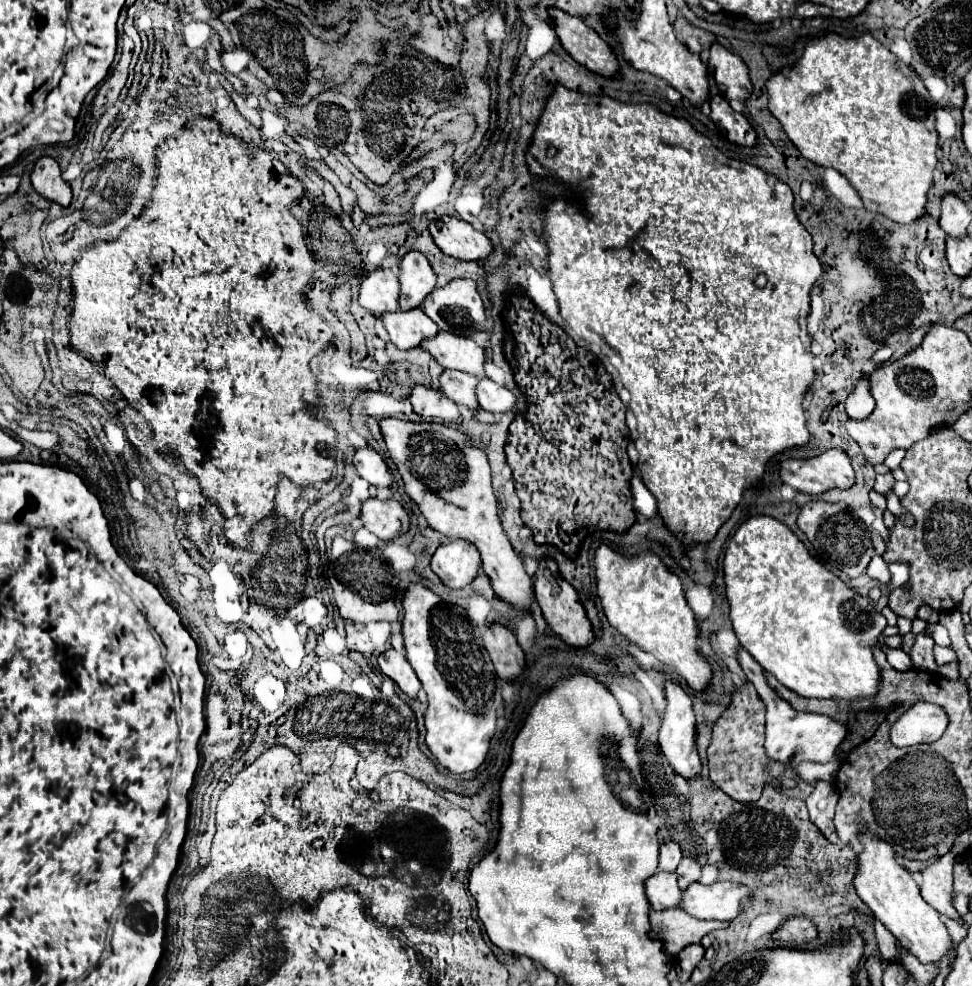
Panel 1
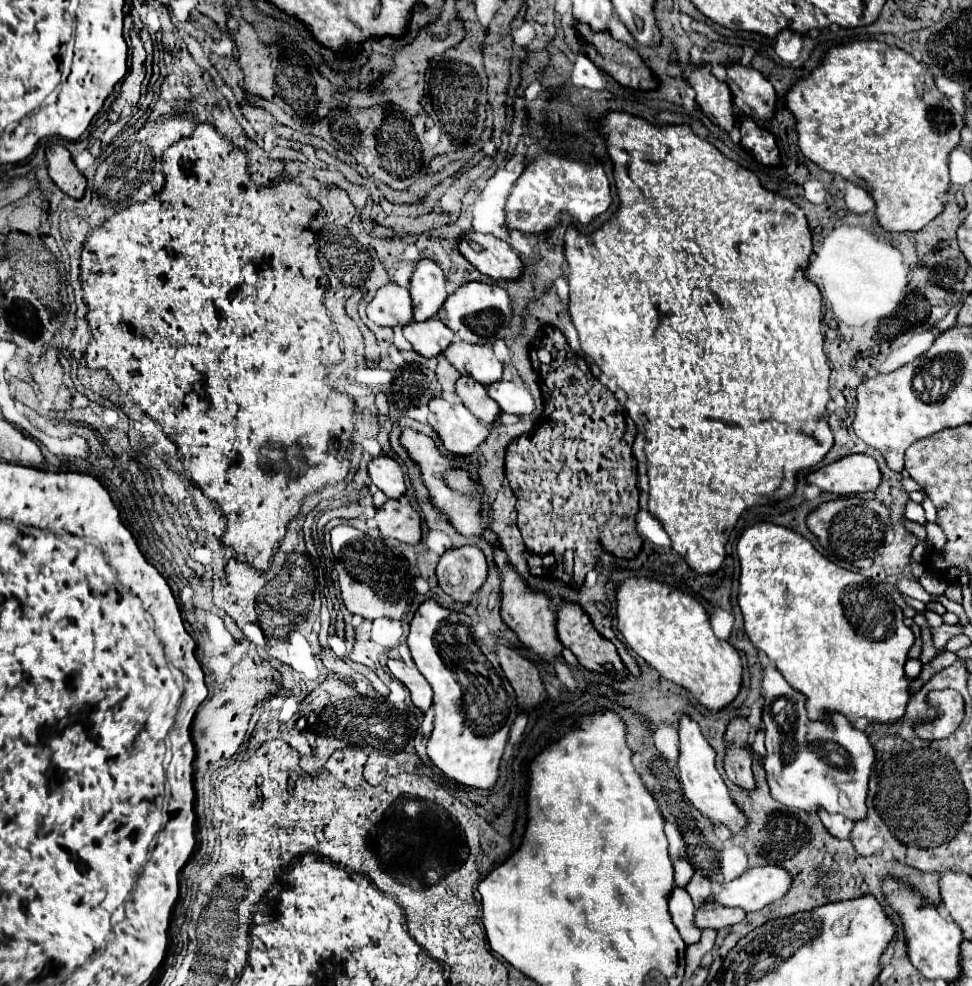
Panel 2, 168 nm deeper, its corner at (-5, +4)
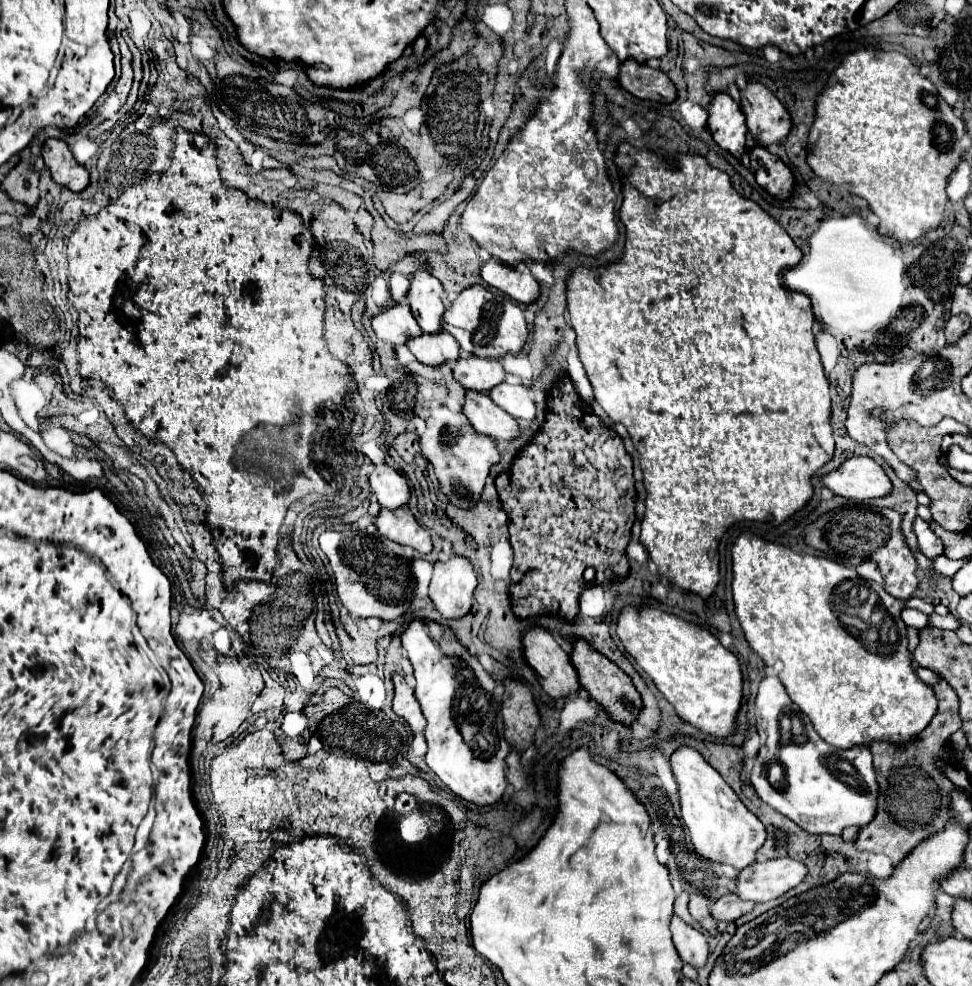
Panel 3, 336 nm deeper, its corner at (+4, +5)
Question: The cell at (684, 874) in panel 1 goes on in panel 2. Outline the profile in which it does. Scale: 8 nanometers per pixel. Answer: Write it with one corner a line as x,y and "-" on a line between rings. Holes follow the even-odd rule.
694,873
692,879
686,883
686,891
690,893
690,897
692,897
692,901
696,905
700,905
700,903
704,903
706,899
712,897
710,887
712,887
712,881
702,877
702,875
698,875
698,873

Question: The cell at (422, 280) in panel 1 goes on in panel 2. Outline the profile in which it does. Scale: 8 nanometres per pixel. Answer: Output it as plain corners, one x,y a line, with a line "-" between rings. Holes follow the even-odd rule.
420,259
410,279
410,295
414,307
414,319
424,321
434,317
446,299
446,279
442,269
430,261

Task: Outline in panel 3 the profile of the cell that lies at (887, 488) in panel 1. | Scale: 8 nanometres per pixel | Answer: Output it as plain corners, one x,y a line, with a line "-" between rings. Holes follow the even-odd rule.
921,518
915,520
913,530
915,530
917,538
919,538
919,550
921,550
929,560
935,560
937,556
943,554
945,546
943,546
941,538
939,538
939,536
937,536

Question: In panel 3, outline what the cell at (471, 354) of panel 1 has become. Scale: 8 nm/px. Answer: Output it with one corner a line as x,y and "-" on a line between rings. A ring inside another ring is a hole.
461,354
453,364
453,376
459,384
475,392
489,392
505,380
505,370
499,360
477,358
473,354

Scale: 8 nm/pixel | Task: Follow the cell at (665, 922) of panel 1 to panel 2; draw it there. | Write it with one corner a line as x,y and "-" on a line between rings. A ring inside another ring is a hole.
706,901
700,907
696,907
694,913
694,925
698,929
724,929
730,925
740,923
746,917
746,913
742,909
734,909
734,907
720,907
714,901

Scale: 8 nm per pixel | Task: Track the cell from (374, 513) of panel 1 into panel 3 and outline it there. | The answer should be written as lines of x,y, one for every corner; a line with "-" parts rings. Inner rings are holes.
405,508
399,510
381,510
377,516
377,530
403,546
411,546
421,554
431,552
431,534
409,514

